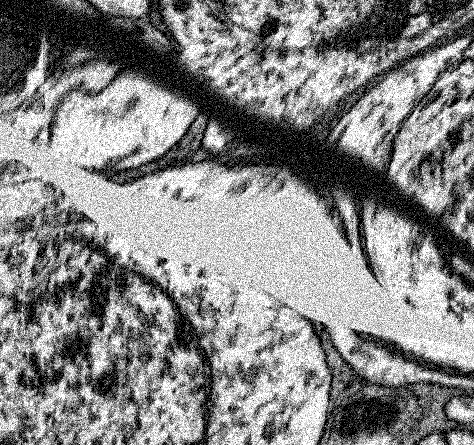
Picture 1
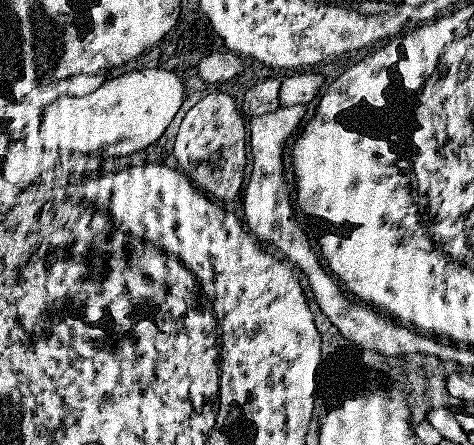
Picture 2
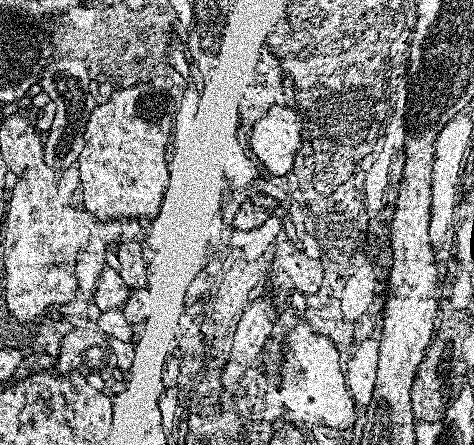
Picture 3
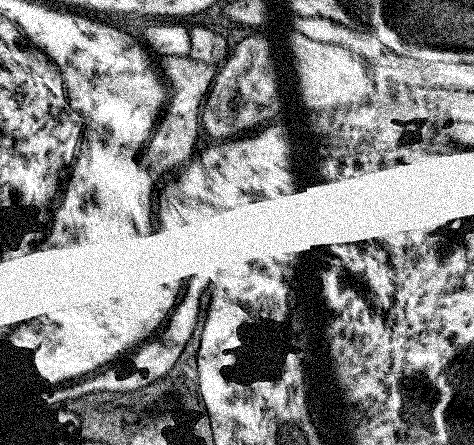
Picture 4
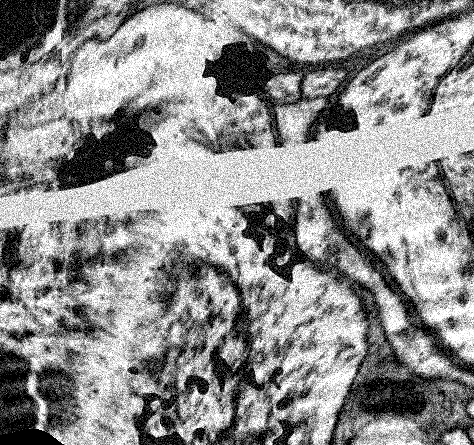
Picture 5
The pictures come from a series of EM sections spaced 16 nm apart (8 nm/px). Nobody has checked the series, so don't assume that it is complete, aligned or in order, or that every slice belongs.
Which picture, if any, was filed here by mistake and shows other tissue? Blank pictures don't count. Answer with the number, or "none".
3

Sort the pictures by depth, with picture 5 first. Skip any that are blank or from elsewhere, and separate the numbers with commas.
5, 1, 2, 4

